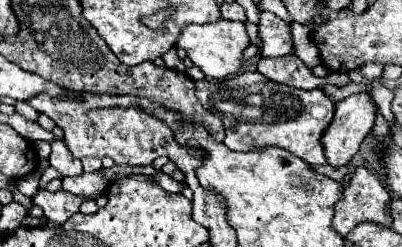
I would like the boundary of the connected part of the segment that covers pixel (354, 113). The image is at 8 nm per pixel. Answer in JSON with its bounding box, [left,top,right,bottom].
[323,93,377,167]

